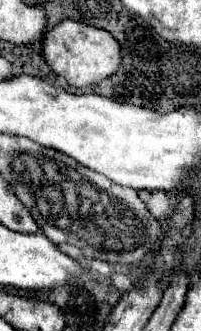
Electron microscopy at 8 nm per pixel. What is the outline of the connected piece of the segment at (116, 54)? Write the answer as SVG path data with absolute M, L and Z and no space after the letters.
M63 19L59 25L55 25L53 29L45 33L43 57L57 75L67 79L69 85L83 89L117 73L117 67L121 63L121 47L117 39L105 29L97 29L93 25Z

